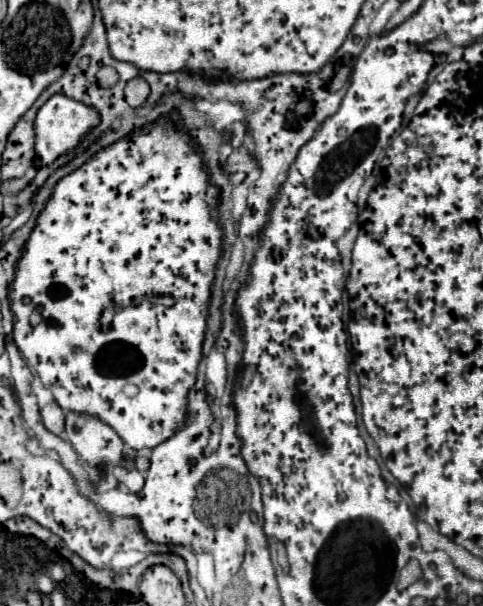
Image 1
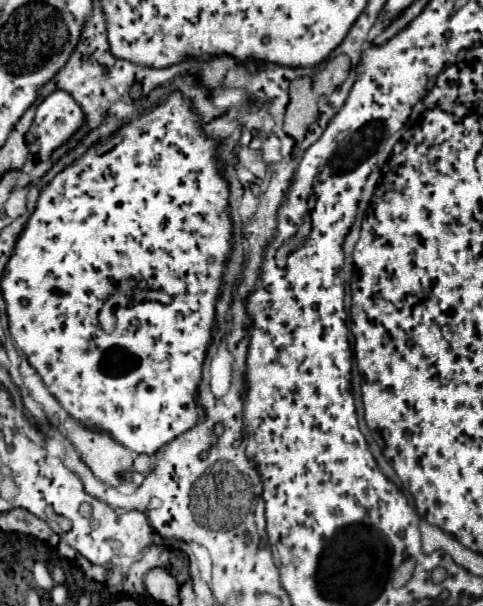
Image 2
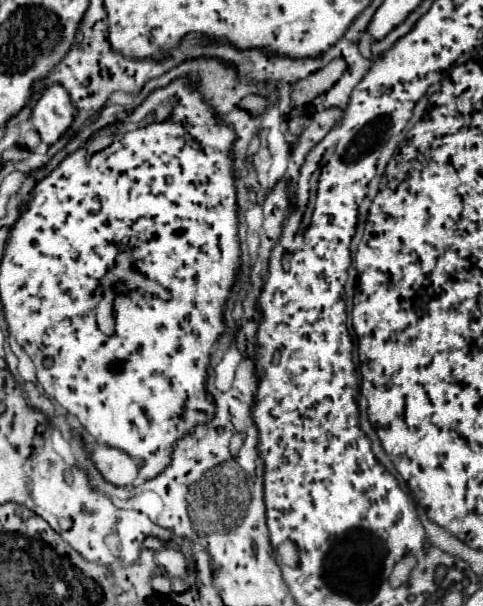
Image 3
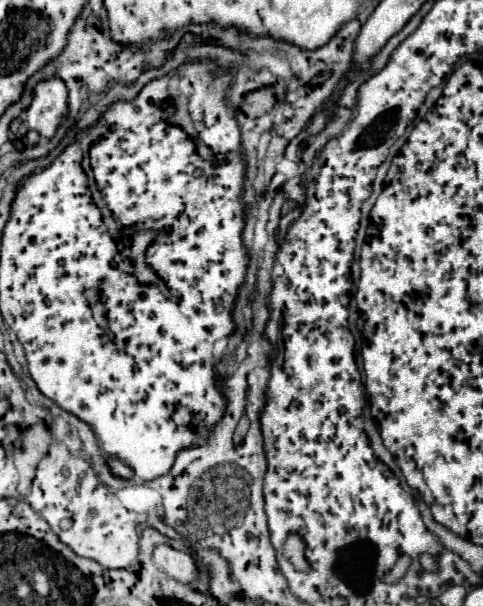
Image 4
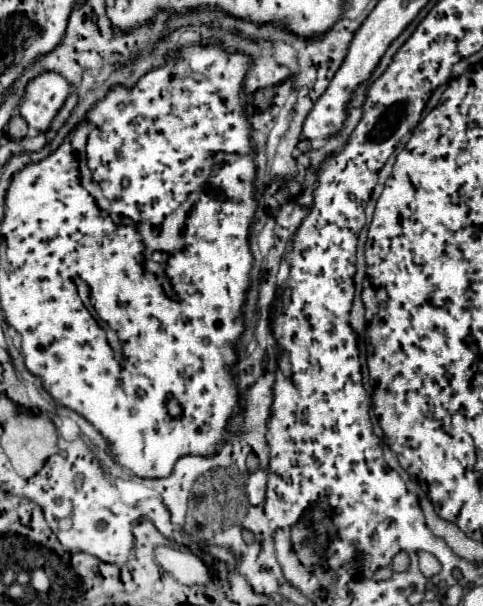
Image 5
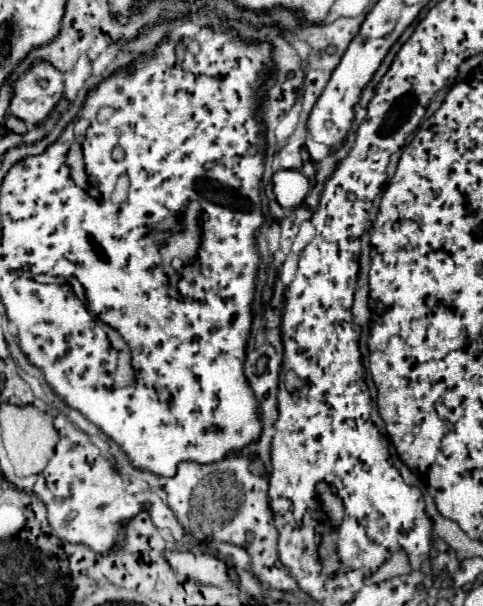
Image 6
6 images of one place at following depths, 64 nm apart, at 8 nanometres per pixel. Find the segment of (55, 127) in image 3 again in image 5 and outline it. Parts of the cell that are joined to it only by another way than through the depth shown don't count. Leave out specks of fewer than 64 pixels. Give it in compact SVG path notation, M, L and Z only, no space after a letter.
M42 72L38 78L28 82L26 96L18 110L30 128L38 132L48 132L68 94L68 82L60 74Z

